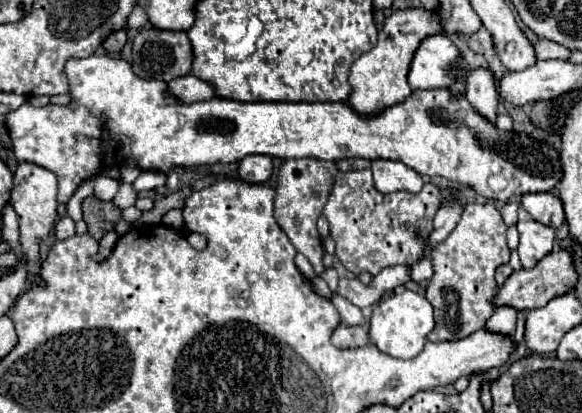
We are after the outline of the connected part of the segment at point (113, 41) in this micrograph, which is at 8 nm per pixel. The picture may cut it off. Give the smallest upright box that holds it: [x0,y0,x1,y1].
[103,30,127,54]

